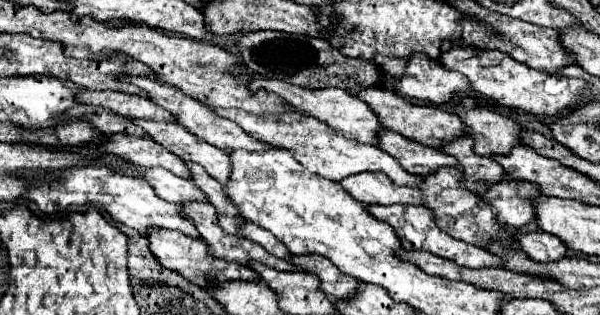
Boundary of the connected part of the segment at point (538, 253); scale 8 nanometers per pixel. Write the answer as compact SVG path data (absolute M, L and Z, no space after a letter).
M516 232L516 242L534 262L558 262L568 256L568 246L548 232Z

